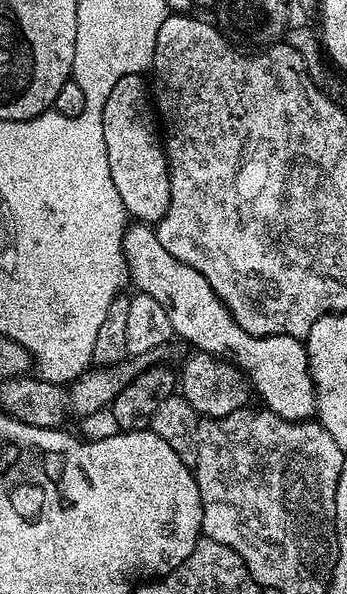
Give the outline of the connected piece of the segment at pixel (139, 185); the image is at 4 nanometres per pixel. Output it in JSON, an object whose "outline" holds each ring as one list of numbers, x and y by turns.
{"outline":[[127,74,114,84,110,96,106,96,102,132,106,140,106,156,110,160,110,176,129,215,140,224,160,222,170,204,170,172,158,129,158,115,149,87,141,75]]}

